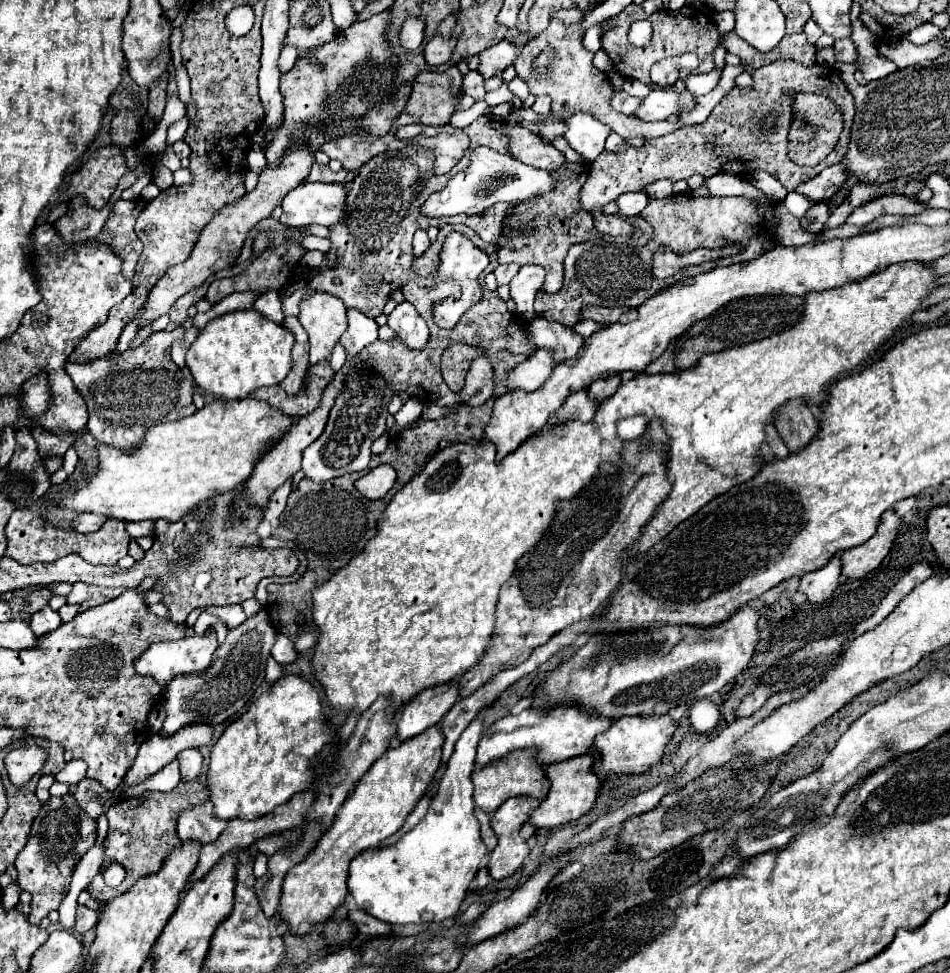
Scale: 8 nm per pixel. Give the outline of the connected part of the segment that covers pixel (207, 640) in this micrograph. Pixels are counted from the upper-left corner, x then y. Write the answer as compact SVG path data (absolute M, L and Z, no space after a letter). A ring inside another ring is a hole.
M203 634L203 636L191 636L191 638L183 638L183 640L157 642L157 644L151 644L147 650L143 650L135 658L135 670L141 676L153 678L153 682L157 682L165 692L165 688L169 686L169 682L177 674L189 674L189 672L207 670L207 666L211 666L211 656L213 656L215 648L217 648L215 634Z

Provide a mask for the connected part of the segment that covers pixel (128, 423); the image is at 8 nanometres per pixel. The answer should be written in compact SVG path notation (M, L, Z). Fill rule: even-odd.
M177 326L171 332L165 332L165 330L155 332L139 348L127 350L115 362L107 358L97 358L91 364L89 362L65 364L67 374L71 376L79 394L85 398L85 404L89 410L87 430L101 444L115 446L117 450L123 450L123 452L135 450L135 446L139 446L139 442L143 440L143 436L151 426L179 420L197 410L193 404L195 386L185 378L183 370L175 366L171 356L165 354L165 350L171 350L173 342L177 338L183 338L183 334L185 334L183 326ZM101 398L115 398L113 402L115 410L109 412L109 416L99 416Z

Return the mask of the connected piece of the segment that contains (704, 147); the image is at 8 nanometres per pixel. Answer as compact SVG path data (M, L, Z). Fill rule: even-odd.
M777 60L773 64L767 64L763 68L757 68L751 72L755 86L753 88L733 88L727 96L723 96L721 104L713 108L709 118L703 124L683 126L671 134L665 134L665 138L653 138L647 140L641 148L627 148L623 154L603 152L599 158L591 164L589 176L585 186L579 192L579 206L591 214L601 212L603 206L613 202L617 196L625 192L643 192L649 184L669 178L669 180L681 180L689 178L693 174L713 176L719 172L733 172L747 176L753 170L765 170L771 176L775 176L787 192L793 192L799 184L811 180L817 176L827 162L841 162L847 146L849 146L849 130L853 124L855 104L853 96L845 88L843 80L839 78L837 70L827 64L815 64L811 68L791 62L791 60ZM783 92L807 92L807 94L819 94L825 98L831 98L841 110L843 110L843 132L835 146L835 150L817 166L799 166L795 164L787 152L789 152L789 126L793 120L791 112L791 98L783 96ZM769 114L775 114L775 124L771 128L761 126L761 120L765 120Z

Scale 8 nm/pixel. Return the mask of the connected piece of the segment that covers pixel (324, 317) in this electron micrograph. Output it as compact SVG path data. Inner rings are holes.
M313 292L301 302L299 308L299 322L307 330L311 344L309 362L317 364L321 360L327 360L333 346L347 330L345 304L327 292Z

